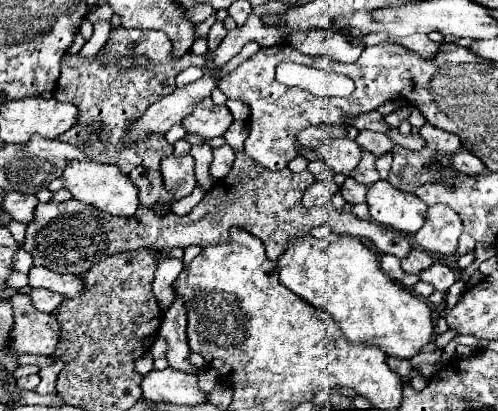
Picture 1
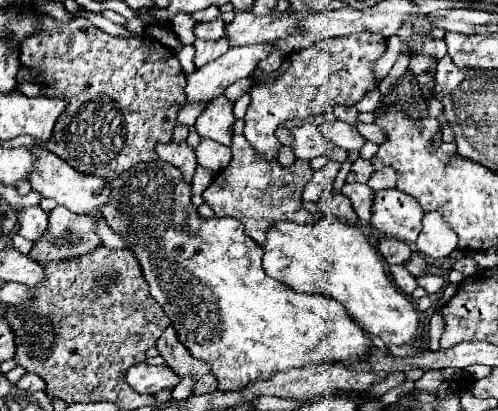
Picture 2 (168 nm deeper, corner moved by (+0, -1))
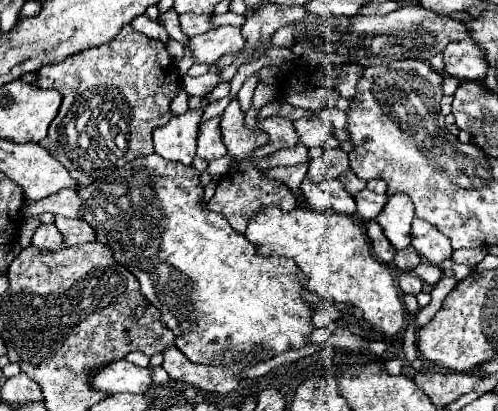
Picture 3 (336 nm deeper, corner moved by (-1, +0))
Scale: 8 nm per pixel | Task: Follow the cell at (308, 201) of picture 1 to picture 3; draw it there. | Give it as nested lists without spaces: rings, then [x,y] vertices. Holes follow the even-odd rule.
[[[340,148],[324,150],[324,154],[310,162],[308,178],[314,182],[322,182],[326,178],[338,178],[348,170],[348,154]]]

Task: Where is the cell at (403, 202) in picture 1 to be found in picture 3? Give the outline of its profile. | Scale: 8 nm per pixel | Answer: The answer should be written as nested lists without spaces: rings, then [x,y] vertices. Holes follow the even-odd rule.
[[[396,194],[388,198],[388,204],[376,218],[382,226],[384,236],[396,250],[402,250],[410,244],[410,224],[414,218],[414,204],[408,196]]]

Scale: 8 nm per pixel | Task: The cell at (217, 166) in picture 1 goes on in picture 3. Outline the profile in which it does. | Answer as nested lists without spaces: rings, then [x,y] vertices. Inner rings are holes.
[[[214,116],[214,118],[200,124],[196,154],[208,162],[222,158],[226,154],[222,134],[220,134],[220,116]]]

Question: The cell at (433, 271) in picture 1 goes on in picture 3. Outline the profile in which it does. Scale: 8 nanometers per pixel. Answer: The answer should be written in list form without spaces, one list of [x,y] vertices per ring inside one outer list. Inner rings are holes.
[[[408,246],[408,248],[396,252],[392,264],[394,264],[398,270],[402,270],[402,272],[412,272],[412,268],[420,264],[420,256],[418,256],[418,252],[416,252],[412,246]]]

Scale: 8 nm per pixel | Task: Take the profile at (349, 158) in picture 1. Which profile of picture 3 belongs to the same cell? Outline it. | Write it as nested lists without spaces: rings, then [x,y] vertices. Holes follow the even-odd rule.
[[[268,116],[264,120],[258,120],[258,128],[270,136],[270,142],[268,142],[268,146],[256,150],[252,158],[248,158],[252,162],[262,158],[264,154],[272,154],[272,152],[278,152],[282,148],[290,148],[290,146],[298,144],[296,130],[294,130],[292,122],[282,118],[282,116]]]

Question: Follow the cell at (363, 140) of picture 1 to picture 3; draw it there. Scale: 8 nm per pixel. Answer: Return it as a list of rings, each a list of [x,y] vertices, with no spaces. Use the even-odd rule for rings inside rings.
[[[312,116],[312,118],[300,118],[300,120],[294,120],[292,122],[294,128],[296,128],[296,134],[298,134],[298,140],[306,146],[306,148],[312,148],[312,146],[322,146],[326,142],[326,138],[330,136],[332,132],[332,126],[330,124],[324,124],[318,116]]]

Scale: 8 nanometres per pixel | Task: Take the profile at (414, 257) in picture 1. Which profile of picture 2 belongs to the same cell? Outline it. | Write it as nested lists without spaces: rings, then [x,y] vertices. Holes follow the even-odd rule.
[[[383,237],[383,239],[379,241],[379,253],[385,257],[385,261],[387,261],[389,265],[391,265],[391,263],[403,265],[403,263],[407,263],[407,259],[413,255],[413,249],[411,249],[407,243],[399,241],[399,239]]]

